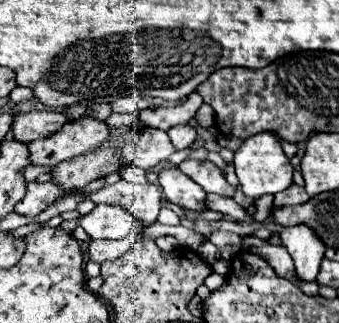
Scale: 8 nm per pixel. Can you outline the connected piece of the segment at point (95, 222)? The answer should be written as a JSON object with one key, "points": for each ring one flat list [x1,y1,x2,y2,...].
{"points":[[96,205,92,213,78,217,90,239,122,239,132,231,132,223,132,215,116,205]]}

